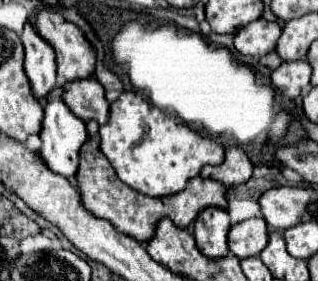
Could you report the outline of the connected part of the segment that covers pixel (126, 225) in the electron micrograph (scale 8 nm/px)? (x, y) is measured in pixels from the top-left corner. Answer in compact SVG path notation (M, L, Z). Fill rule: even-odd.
M88 122L88 142L82 146L82 162L76 174L78 180L78 188L80 188L80 196L82 196L82 204L86 206L86 210L90 210L94 216L110 220L112 226L122 232L132 236L134 240L138 240L140 244L150 242L150 238L154 238L156 226L162 218L170 218L174 220L174 224L178 228L188 228L198 214L204 208L222 208L228 210L228 186L224 186L218 180L204 180L200 176L192 178L190 184L186 186L186 190L182 190L180 194L174 196L164 196L164 198L150 198L144 196L136 190L132 190L130 186L126 186L124 182L120 182L114 174L114 168L110 166L108 158L102 154L100 150L100 136L98 136L98 124L96 122Z

